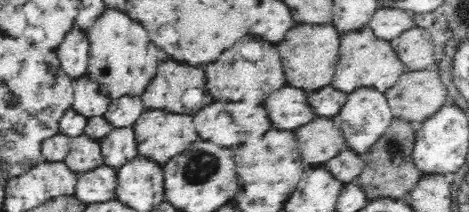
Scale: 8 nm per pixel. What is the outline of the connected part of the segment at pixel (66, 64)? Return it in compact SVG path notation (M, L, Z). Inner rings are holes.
M70 31L68 37L54 50L62 71L74 81L87 75L88 40L80 31Z

